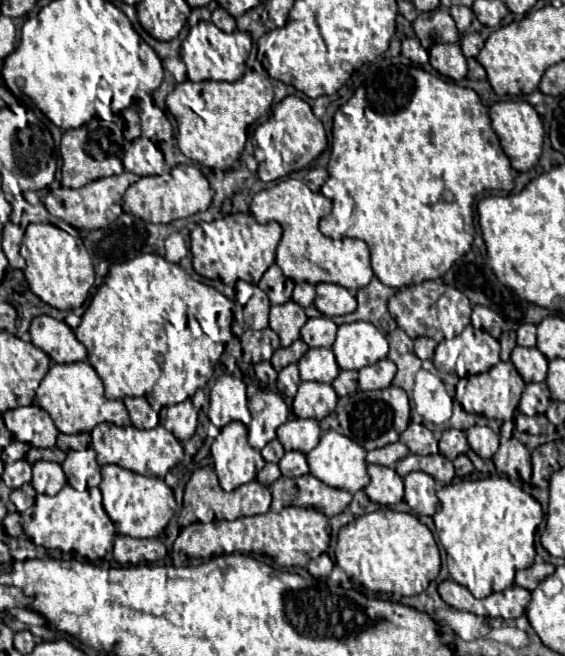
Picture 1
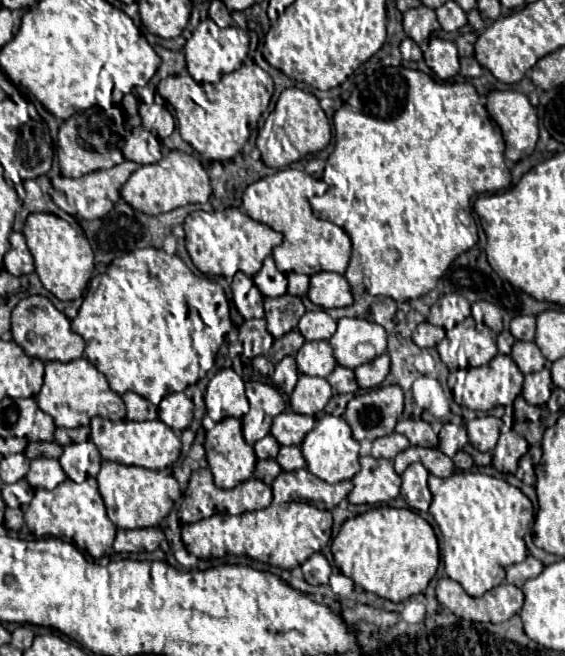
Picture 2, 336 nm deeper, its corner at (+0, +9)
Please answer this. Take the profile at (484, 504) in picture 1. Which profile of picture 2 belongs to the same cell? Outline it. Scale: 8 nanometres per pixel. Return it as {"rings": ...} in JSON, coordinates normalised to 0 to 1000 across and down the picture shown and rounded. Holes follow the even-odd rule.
{"rings":[[[812,718],[791,729],[759,726],[766,765],[759,784],[784,814],[781,848],[795,881],[809,884],[830,909],[855,909],[894,887],[894,866],[926,857],[933,832],[926,817],[947,790],[940,762],[887,729]],[[883,860],[883,884],[880,884]]]}

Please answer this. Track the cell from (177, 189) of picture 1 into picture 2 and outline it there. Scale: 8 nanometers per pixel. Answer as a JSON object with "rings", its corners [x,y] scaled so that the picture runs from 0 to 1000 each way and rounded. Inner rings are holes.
{"rings":[[[303,229],[278,250],[246,253],[228,268],[228,274],[218,280],[214,299],[218,299],[218,305],[228,314],[235,314],[239,320],[246,320],[253,326],[288,326],[288,323],[310,320],[317,314],[342,311],[342,308],[363,311],[373,302],[370,265],[356,253],[356,247],[349,241],[342,241],[338,235],[317,232],[317,229]]]}

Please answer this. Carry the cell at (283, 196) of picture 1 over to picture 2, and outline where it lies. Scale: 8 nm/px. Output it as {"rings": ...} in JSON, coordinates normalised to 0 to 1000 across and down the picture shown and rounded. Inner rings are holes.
{"rings":[[[506,255],[487,262],[483,268],[469,268],[437,284],[430,296],[430,320],[455,338],[480,345],[497,354],[501,372],[483,381],[483,396],[490,409],[504,418],[526,415],[554,421],[561,415],[596,415],[607,418],[618,405],[621,393],[621,363],[618,357],[589,338],[558,332],[547,303],[572,297],[581,282],[568,273],[554,271],[540,261]]]}

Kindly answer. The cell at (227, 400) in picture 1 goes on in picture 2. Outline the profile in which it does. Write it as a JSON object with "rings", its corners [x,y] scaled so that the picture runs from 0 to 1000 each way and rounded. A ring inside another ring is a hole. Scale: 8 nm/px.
{"rings":[[[412,561],[388,564],[366,588],[363,598],[366,633],[377,643],[388,643],[402,634],[427,637],[441,628],[441,613],[434,602],[434,584]]]}

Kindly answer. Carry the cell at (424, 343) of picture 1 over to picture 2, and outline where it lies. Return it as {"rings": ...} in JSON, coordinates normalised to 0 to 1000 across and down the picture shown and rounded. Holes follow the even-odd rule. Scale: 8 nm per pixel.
{"rings":[[[745,491],[731,506],[731,521],[742,530],[770,530],[784,515],[788,515],[788,503],[759,491]]]}

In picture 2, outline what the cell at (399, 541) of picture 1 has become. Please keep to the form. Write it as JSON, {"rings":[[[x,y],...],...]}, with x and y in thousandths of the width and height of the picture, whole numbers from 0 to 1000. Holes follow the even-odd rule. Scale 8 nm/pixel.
{"rings":[[[674,771],[611,793],[600,814],[586,825],[586,840],[596,866],[614,881],[621,881],[628,893],[692,918],[710,918],[710,915],[720,915],[724,909],[745,905],[756,896],[759,884],[770,878],[777,863],[777,829],[763,799],[724,774]]]}

